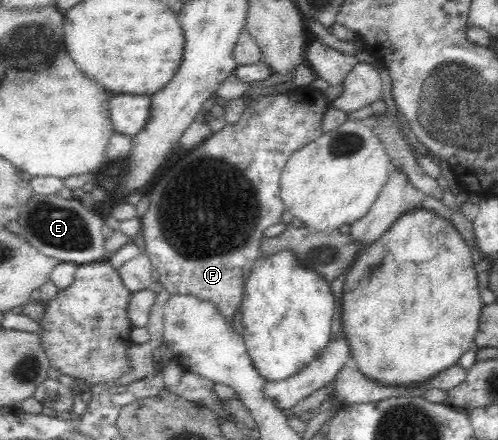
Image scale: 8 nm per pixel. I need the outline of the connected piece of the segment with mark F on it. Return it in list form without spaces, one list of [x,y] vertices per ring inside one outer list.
[[[302,86],[295,90],[292,88],[291,92],[281,90],[279,94],[274,94],[273,96],[258,96],[257,102],[246,107],[241,113],[238,123],[234,125],[227,124],[222,130],[212,133],[202,145],[190,152],[186,157],[182,157],[174,167],[170,167],[164,173],[164,177],[152,189],[148,211],[140,219],[140,233],[146,243],[145,253],[152,262],[153,268],[159,272],[159,281],[164,284],[168,293],[172,296],[177,294],[192,294],[198,296],[198,298],[208,299],[210,302],[216,304],[218,310],[222,312],[222,315],[226,316],[232,322],[232,316],[238,307],[240,307],[241,301],[243,300],[246,279],[252,275],[252,269],[260,260],[259,243],[264,238],[262,232],[268,229],[270,225],[276,225],[280,221],[280,215],[284,213],[285,205],[281,198],[280,187],[282,170],[286,167],[288,159],[290,159],[291,155],[294,155],[294,152],[298,152],[306,147],[306,145],[313,143],[323,133],[320,120],[329,109],[329,105],[330,101],[326,99],[322,91],[308,90],[308,86]]]

